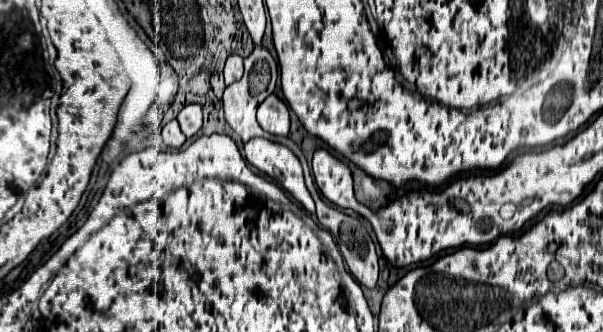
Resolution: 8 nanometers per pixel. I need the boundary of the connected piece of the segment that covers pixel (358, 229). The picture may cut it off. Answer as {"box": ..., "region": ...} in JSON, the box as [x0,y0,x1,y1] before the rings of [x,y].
{"box":[308,183,380,289],"region":[[[308,183],[308,189],[310,189],[312,199],[316,201],[316,217],[318,217],[320,225],[326,227],[332,233],[332,237],[334,237],[334,241],[336,241],[336,245],[338,245],[348,269],[350,269],[350,273],[354,275],[354,279],[360,285],[364,285],[368,289],[374,289],[376,281],[378,281],[380,265],[378,265],[378,255],[376,255],[376,247],[374,247],[374,241],[372,241],[370,233],[366,231],[366,227],[356,217],[346,215],[346,213],[334,209],[334,207],[330,207],[330,203],[322,199],[322,195],[320,195],[320,191],[318,191],[318,187],[314,183]]]}

